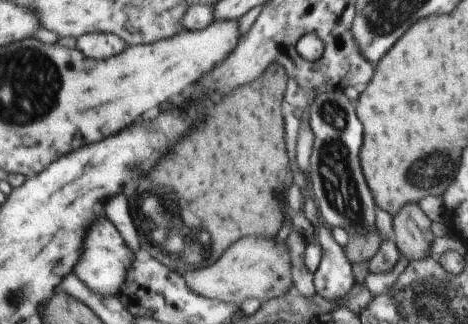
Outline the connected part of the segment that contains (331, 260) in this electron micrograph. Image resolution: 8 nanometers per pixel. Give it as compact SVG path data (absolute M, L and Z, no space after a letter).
M319 226L319 243L325 247L321 268L316 272L316 287L327 300L345 298L356 285L353 262L333 230Z

